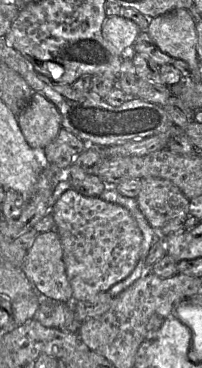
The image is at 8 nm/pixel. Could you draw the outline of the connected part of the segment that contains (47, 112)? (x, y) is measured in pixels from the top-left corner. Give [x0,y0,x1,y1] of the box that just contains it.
[17,92,62,153]

